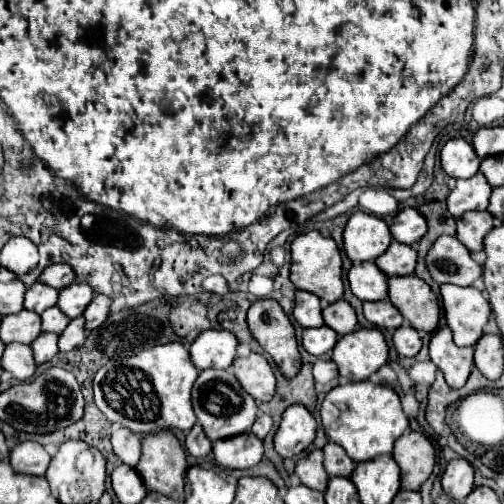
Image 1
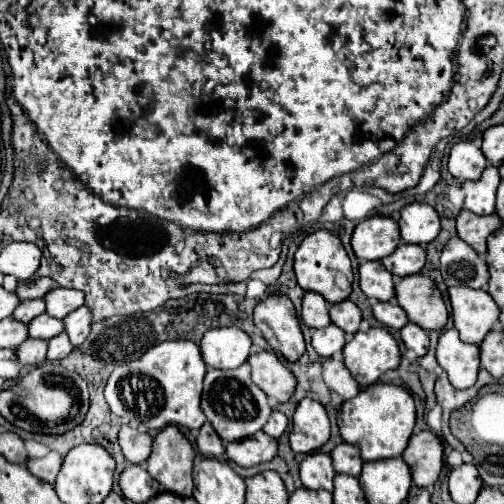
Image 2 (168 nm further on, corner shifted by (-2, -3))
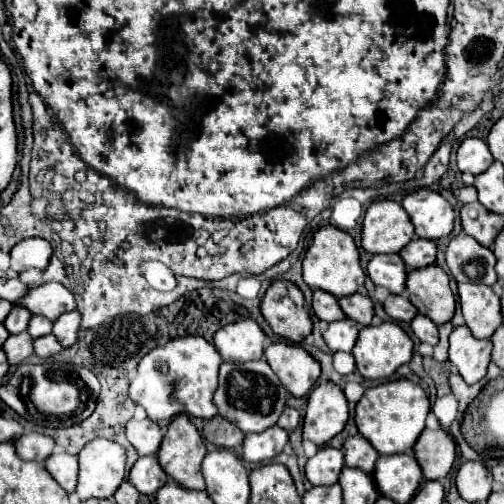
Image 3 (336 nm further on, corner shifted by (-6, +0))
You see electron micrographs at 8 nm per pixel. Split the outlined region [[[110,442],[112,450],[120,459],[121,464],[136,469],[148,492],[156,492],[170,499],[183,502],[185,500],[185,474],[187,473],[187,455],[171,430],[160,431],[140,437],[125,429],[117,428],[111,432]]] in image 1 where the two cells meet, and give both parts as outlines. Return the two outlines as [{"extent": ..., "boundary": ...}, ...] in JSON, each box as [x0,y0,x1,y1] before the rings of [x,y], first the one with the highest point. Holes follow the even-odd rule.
[{"extent":[110,427,141,468],"boundary":[[[120,427],[111,432],[110,442],[121,464],[135,468],[141,457],[140,435]]]},{"extent":[135,430,187,500],"boundary":[[[171,430],[160,431],[140,437],[141,457],[135,469],[144,480],[148,492],[156,492],[170,499],[185,500],[185,474],[187,473],[187,455]]]}]

